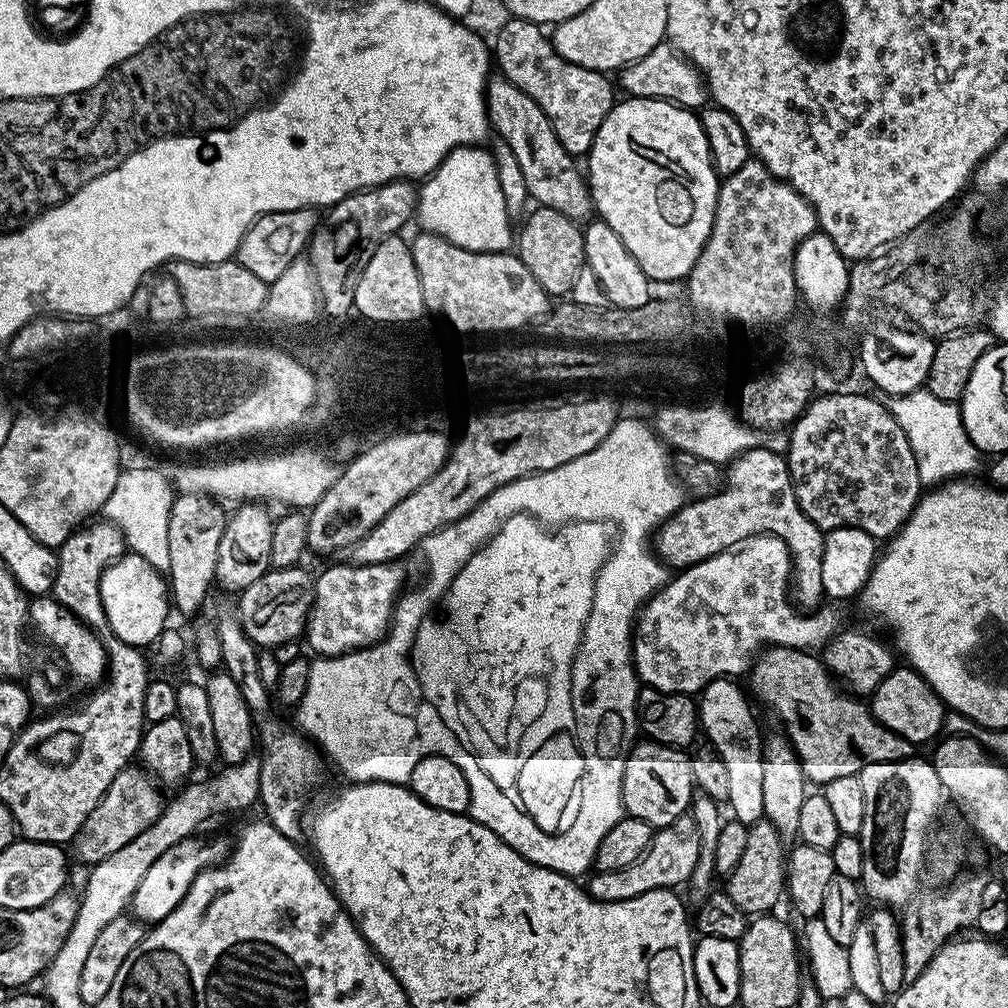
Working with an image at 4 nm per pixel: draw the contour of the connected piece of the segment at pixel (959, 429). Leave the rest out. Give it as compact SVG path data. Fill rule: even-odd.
M921 390L909 396L895 397L894 415L916 455L921 485L939 486L967 477L967 472L974 471L976 463L982 460L981 453L977 452L974 442L970 442L966 434L959 403L934 398L934 394Z

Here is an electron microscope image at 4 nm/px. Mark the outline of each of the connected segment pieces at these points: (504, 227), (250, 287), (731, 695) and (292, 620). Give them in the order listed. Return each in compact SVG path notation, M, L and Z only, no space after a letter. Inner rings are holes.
M484 146L455 148L436 168L431 176L419 185L415 215L420 216L420 228L449 240L454 246L465 248L471 252L506 252L508 245L508 225L506 202L503 200L502 187L499 186L498 170L492 161L489 149Z
M229 258L220 264L195 264L189 260L177 263L175 265L174 279L184 295L186 310L188 316L252 316L255 312L263 313L268 298L269 285L262 279L250 274L240 265L240 261L235 258Z
M721 678L710 682L698 696L698 724L708 735L707 743L715 748L716 753L726 762L726 771L730 774L730 794L727 807L732 807L731 815L738 822L754 825L764 819L762 806L762 762L764 745L760 728L752 717L752 708L748 705L749 697L739 688L732 678Z
M304 566L272 568L265 576L258 578L258 582L250 582L250 586L242 589L239 596L238 615L241 626L253 644L272 650L282 642L305 635L312 599L316 596L314 576Z

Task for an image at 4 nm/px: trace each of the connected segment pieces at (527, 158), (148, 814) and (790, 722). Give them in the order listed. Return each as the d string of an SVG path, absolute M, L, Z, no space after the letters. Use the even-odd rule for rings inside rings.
M502 74L489 79L484 90L484 101L488 107L488 122L491 131L501 136L514 152L519 169L525 178L529 197L537 205L558 210L558 214L566 214L566 218L577 222L593 219L594 205L592 190L588 186L585 173L578 165L577 157L572 156L558 142L558 134L554 134L554 126L548 115L518 86L514 86Z
M143 767L124 768L118 778L110 782L110 790L106 790L102 802L94 806L90 818L82 822L82 830L74 841L77 858L85 860L88 866L96 865L100 860L110 858L128 842L134 841L138 834L155 822L166 807L166 800L160 797L155 783L157 781Z
M765 647L750 669L751 676L751 695L760 696L761 702L784 723L783 731L800 759L805 777L813 785L823 786L834 782L834 778L855 776L874 762L898 762L913 755L913 744L879 724L863 699L840 693L841 685L823 659L811 651Z

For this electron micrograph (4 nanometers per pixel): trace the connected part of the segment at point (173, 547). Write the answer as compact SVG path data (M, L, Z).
M186 493L177 495L169 514L170 596L184 616L192 616L204 604L212 584L217 583L218 542L222 542L226 523L225 506L208 494Z

